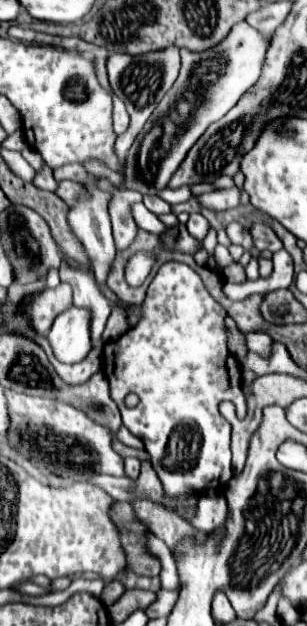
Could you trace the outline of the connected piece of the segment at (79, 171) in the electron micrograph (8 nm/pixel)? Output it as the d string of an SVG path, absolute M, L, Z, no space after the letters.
M72 164L72 166L62 166L60 170L54 170L54 178L68 178L68 180L76 180L76 182L84 182L88 186L86 194L80 196L80 202L76 206L72 206L70 214L68 214L68 222L74 230L74 234L82 240L90 260L92 260L92 270L94 276L100 284L106 284L106 276L110 270L110 264L114 260L114 240L112 240L112 228L110 228L110 216L108 216L108 194L104 194L102 190L96 188L96 176L92 176L90 172L86 172L84 166Z

